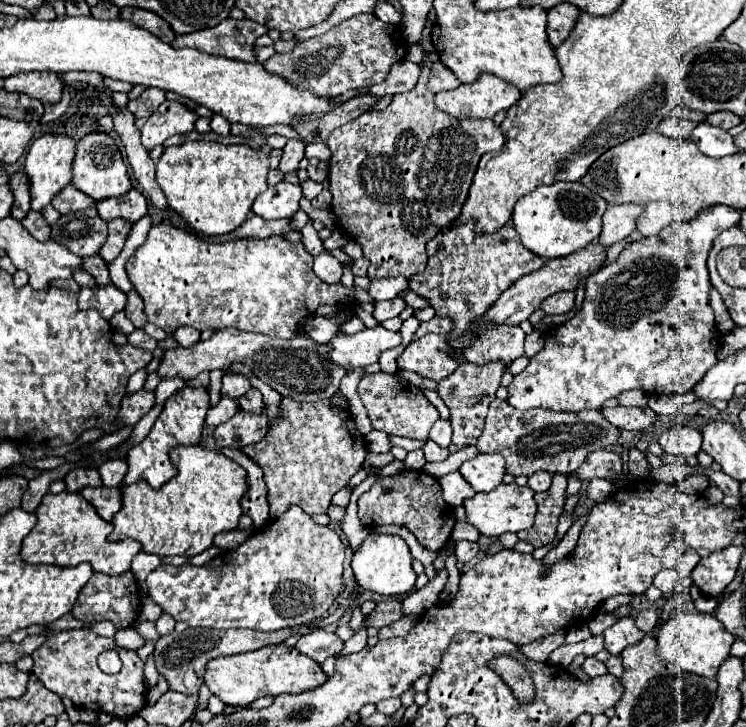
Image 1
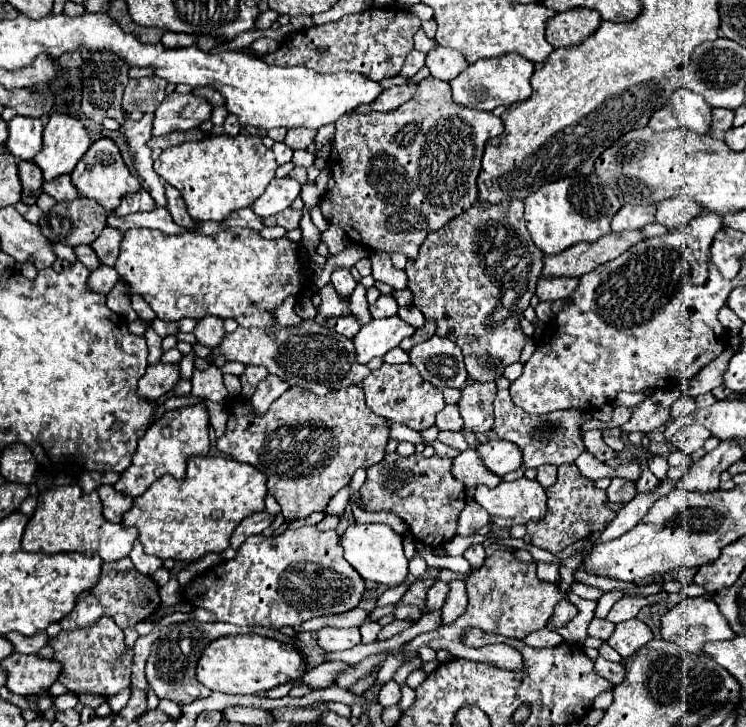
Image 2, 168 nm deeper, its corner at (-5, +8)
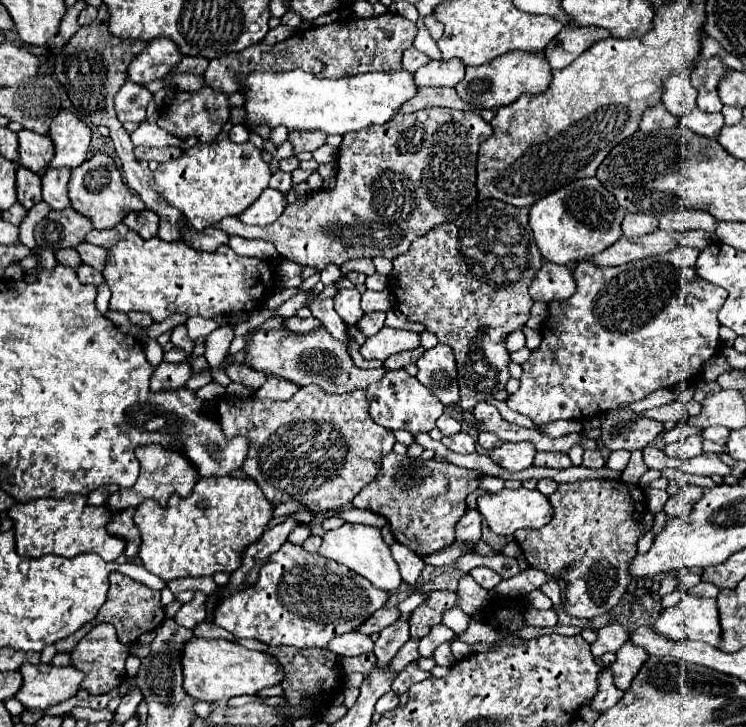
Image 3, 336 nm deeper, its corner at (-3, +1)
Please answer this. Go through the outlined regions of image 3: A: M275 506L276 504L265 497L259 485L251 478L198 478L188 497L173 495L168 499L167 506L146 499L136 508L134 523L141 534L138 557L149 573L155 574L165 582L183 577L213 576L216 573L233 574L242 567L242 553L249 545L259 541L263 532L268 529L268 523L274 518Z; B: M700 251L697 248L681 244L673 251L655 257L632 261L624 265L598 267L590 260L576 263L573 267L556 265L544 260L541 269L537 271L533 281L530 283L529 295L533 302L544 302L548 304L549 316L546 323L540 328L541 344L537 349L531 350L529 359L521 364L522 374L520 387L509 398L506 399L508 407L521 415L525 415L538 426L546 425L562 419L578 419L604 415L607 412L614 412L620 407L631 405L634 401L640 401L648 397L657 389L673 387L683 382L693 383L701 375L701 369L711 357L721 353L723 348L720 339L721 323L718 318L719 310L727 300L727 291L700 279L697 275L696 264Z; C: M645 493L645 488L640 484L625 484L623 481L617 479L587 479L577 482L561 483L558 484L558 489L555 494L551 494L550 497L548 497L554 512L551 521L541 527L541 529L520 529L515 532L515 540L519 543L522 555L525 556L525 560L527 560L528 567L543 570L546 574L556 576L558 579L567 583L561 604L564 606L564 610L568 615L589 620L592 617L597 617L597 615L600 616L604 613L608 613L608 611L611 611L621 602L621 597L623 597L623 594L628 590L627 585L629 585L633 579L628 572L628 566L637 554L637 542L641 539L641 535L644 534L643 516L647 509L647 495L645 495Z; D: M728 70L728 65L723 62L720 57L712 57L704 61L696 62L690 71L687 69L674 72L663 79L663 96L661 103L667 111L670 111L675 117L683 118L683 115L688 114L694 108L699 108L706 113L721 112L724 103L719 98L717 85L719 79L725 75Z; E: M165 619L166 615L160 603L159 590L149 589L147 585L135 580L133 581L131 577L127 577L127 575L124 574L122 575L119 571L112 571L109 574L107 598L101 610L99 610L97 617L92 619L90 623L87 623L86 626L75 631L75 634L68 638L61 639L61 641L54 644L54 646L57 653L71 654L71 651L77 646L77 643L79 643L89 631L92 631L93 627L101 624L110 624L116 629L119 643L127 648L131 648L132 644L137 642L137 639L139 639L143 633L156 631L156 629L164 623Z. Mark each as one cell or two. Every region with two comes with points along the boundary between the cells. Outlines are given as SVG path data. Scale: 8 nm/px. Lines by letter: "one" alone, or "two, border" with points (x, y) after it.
A: one
B: two, border (572, 267), (571, 274), (575, 284), (572, 294), (566, 298), (550, 300), (547, 303)
C: one
D: two, border (690, 71), (689, 78), (697, 94), (695, 100), (696, 107)
E: one

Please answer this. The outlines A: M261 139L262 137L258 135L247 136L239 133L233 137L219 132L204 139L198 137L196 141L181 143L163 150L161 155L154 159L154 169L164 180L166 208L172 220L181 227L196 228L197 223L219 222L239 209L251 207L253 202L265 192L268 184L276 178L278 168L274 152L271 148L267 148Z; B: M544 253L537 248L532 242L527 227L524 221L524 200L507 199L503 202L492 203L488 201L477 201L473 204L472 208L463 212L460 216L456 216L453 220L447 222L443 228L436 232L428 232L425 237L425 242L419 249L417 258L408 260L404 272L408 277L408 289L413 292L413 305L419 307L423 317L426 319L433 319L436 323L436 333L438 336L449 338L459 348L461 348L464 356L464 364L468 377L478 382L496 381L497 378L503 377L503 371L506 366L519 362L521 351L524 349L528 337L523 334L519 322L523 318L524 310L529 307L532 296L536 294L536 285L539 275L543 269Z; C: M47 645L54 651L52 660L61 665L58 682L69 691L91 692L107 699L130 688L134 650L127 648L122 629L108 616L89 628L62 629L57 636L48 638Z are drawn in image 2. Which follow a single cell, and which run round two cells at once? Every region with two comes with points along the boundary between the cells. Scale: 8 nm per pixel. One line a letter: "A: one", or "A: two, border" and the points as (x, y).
A: two, border (164, 183), (172, 185), (179, 192), (186, 211), (196, 223)
B: one
C: one

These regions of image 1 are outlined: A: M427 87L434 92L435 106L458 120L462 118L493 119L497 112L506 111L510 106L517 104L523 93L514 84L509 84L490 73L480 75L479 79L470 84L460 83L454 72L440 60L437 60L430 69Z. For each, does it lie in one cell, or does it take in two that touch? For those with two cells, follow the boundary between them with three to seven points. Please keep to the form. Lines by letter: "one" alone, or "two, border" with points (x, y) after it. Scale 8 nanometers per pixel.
A: two, border (461, 84), (455, 88), (443, 89), (434, 94)

